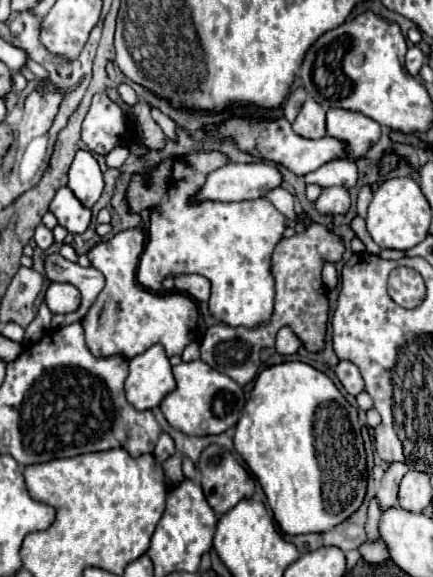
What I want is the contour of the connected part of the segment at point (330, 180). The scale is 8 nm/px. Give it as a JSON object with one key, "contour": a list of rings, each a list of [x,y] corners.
{"contour":[[[335,159],[327,165],[321,165],[317,171],[305,175],[307,183],[315,183],[319,187],[345,187],[351,189],[357,183],[357,165],[351,159]]]}

